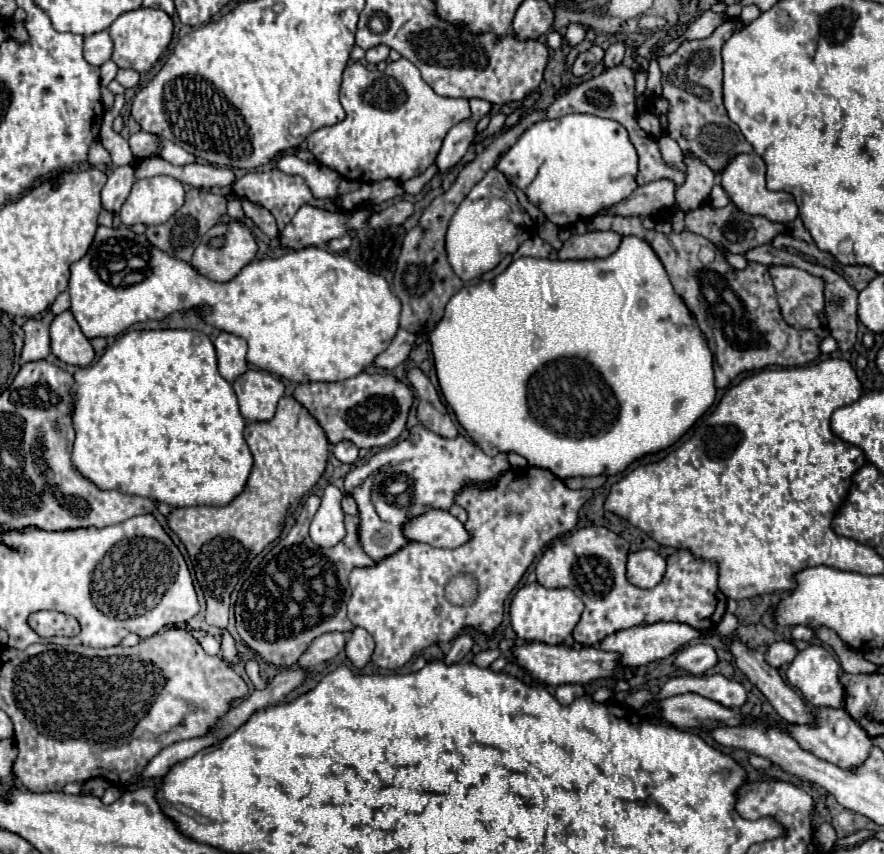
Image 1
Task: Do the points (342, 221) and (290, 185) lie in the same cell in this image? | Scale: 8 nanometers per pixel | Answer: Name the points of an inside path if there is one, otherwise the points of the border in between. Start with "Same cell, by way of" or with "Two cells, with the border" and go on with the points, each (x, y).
Two cells, with the border (279, 231), (284, 230), (296, 215), (296, 212), (305, 205), (312, 205), (330, 212), (343, 211)

